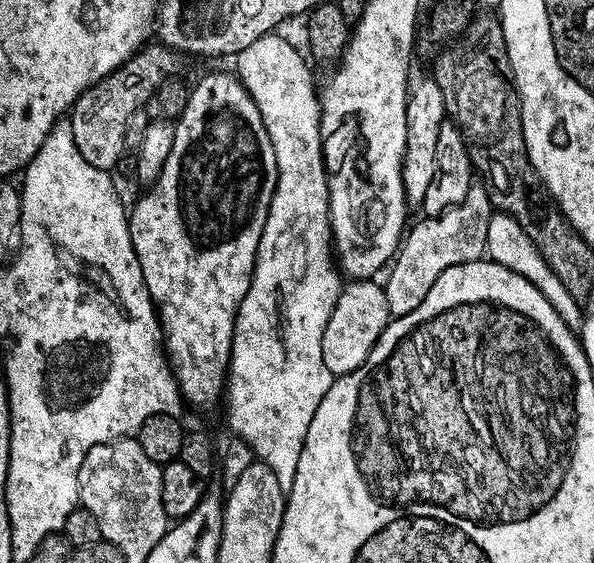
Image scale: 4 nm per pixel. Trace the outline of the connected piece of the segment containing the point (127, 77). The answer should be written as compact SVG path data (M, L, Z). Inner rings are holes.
M149 43L140 51L124 61L109 77L100 83L94 83L77 97L76 103L68 114L71 123L71 135L75 139L75 147L79 147L79 155L91 163L91 167L99 167L106 171L118 168L119 162L126 152L125 132L127 123L136 109L142 108L149 96L160 86L166 84L181 69L182 54L160 43Z

